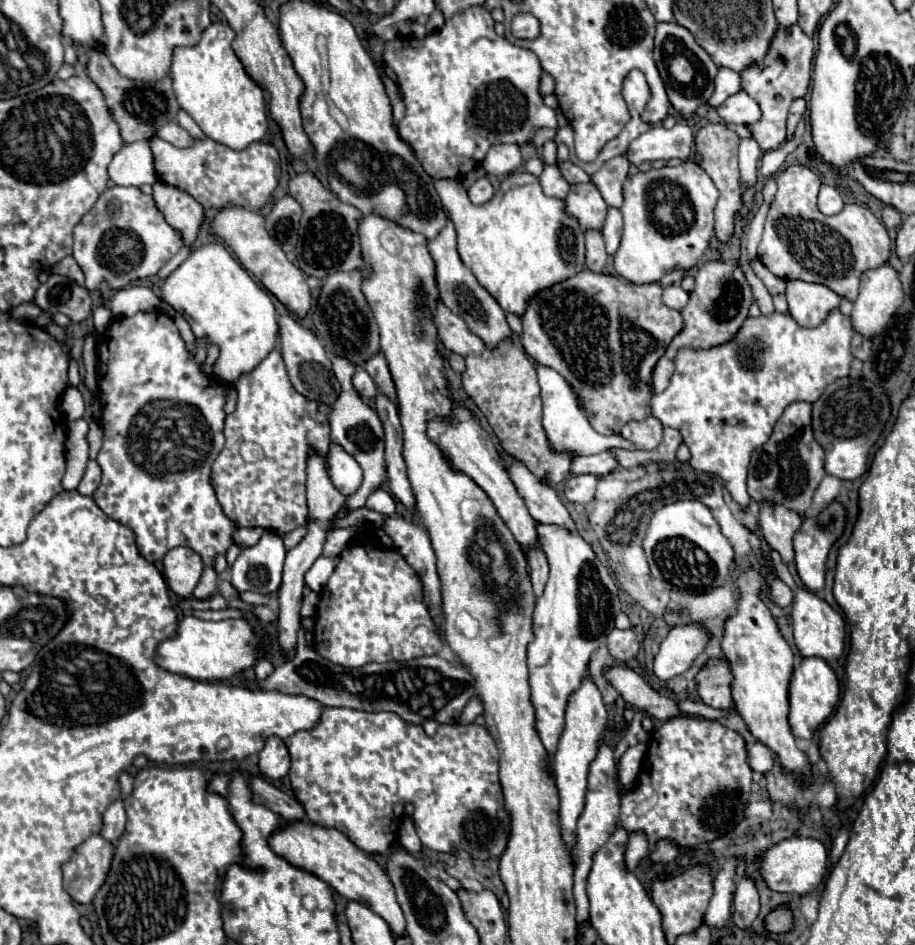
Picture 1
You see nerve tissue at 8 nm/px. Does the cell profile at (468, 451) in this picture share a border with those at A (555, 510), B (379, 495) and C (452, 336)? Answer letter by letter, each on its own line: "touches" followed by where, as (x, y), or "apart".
A: touches (519, 493)
B: apart
C: touches (498, 446)

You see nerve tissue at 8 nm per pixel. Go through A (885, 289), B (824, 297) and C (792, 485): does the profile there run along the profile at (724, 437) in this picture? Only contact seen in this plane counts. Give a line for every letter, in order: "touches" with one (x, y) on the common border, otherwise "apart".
A: touches (851, 325)
B: touches (811, 326)
C: touches (766, 441)

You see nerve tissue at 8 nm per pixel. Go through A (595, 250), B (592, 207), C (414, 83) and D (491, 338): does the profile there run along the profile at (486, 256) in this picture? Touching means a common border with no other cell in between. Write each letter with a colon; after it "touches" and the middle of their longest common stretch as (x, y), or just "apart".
A: touches (585, 250)
B: touches (572, 217)
C: touches (448, 178)
D: touches (472, 272)

